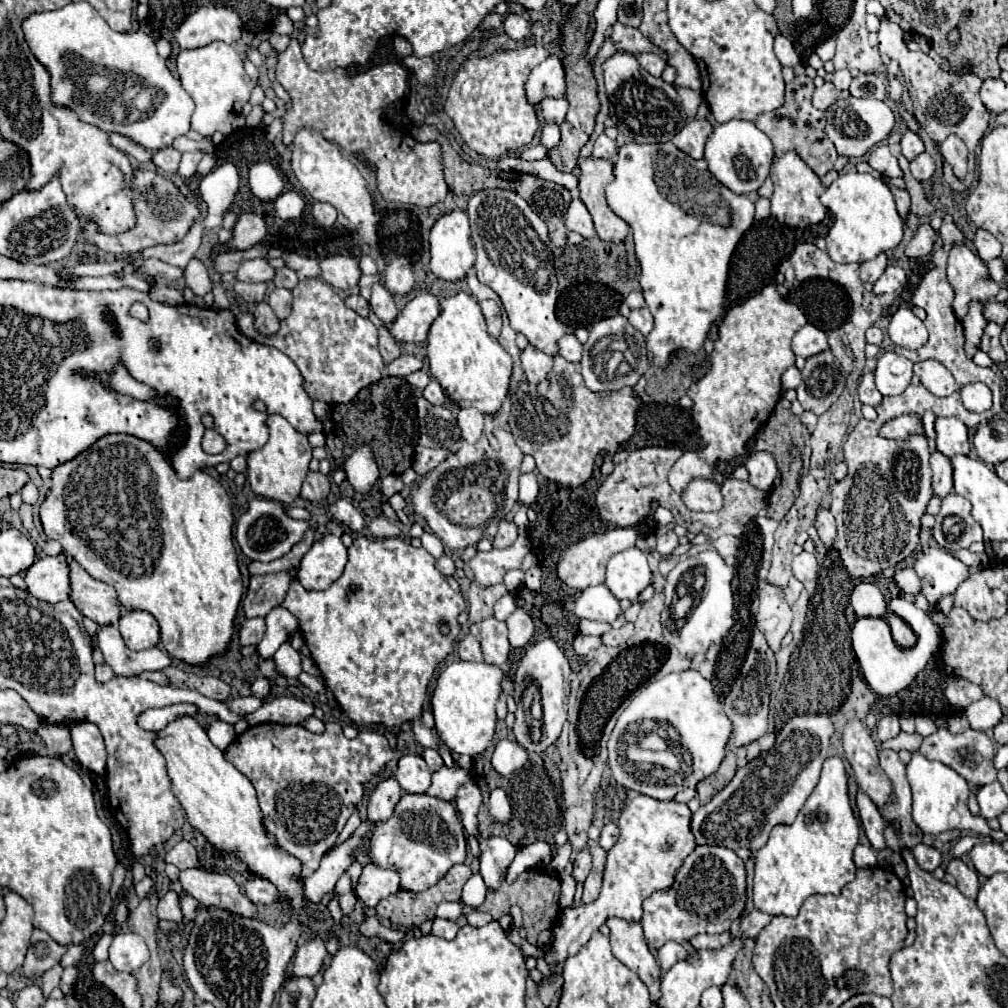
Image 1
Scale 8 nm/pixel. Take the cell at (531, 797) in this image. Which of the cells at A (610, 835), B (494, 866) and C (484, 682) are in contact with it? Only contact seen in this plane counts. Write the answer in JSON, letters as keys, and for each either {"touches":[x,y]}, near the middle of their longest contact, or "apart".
{"A":"apart","B":{"touches":[506,839]},"C":{"touches":[480,753]}}

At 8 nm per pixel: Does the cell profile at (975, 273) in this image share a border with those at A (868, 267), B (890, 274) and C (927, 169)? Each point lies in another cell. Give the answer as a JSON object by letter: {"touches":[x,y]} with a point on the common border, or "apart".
{"A":"apart","B":"apart","C":"apart"}

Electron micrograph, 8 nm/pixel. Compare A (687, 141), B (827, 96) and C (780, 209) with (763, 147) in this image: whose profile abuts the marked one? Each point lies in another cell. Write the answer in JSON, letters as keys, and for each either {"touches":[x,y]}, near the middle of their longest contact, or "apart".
{"A":{"touches":[706,141]},"B":"apart","C":{"touches":[771,166]}}

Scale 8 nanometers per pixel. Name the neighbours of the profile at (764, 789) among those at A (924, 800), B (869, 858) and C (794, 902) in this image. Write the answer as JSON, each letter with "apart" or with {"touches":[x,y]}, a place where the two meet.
{"A":"apart","B":"apart","C":{"touches":[798,811]}}

